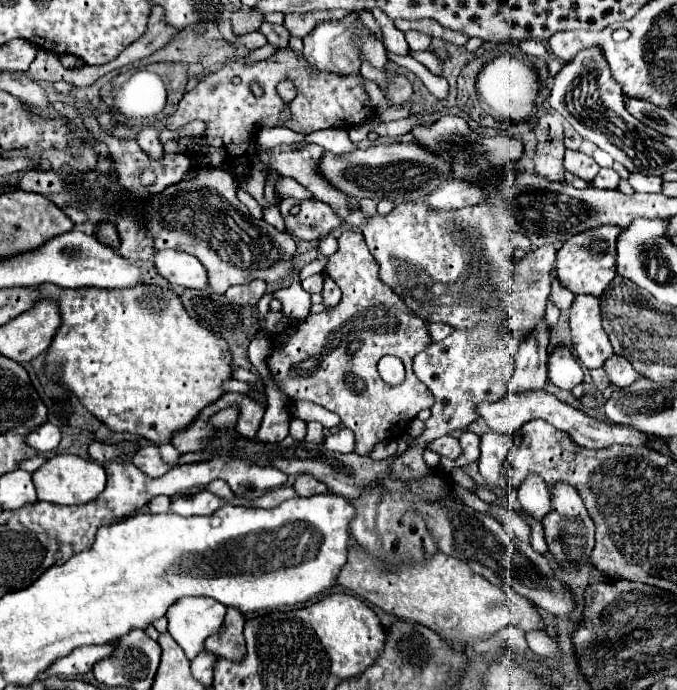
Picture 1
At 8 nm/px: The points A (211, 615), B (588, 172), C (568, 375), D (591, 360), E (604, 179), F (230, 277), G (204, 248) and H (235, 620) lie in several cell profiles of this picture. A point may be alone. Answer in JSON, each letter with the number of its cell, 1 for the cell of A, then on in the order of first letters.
{"A":1,"B":2,"C":3,"D":4,"E":5,"F":6,"G":6,"H":7}

